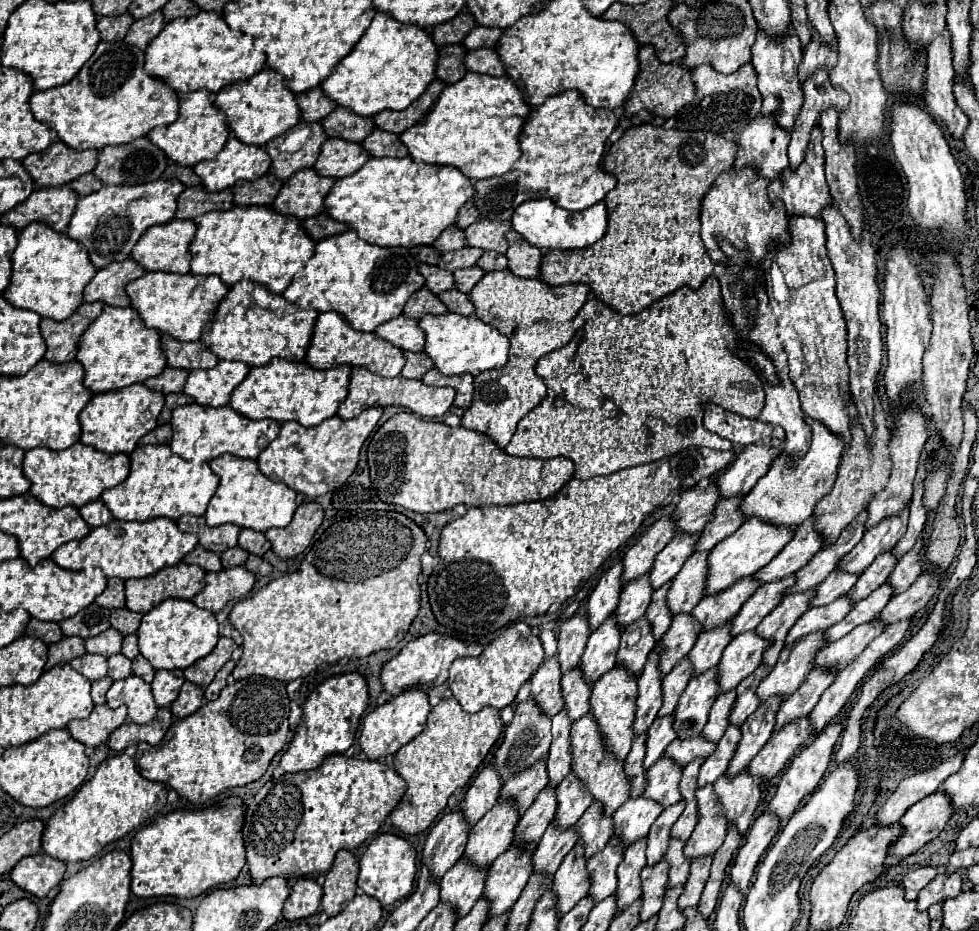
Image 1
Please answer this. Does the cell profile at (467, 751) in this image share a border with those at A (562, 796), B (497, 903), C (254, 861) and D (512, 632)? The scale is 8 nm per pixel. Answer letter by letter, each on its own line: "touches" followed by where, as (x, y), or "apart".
A: apart
B: apart
C: touches (405, 790)
D: touches (472, 712)

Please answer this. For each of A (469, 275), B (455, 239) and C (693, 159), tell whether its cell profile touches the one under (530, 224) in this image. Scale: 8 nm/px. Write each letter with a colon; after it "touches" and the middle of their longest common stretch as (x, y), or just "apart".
A: apart
B: apart
C: touches (592, 243)

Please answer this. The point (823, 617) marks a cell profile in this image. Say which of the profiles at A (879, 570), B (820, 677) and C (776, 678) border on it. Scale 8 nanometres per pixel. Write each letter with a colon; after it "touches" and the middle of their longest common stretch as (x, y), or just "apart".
A: touches (849, 599)
B: apart
C: touches (803, 636)

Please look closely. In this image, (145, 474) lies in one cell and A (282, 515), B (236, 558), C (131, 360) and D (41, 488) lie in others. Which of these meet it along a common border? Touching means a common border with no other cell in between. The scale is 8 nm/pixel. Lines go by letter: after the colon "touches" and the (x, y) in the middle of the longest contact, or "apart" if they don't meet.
A: touches (215, 490)
B: apart
C: apart
D: touches (122, 481)

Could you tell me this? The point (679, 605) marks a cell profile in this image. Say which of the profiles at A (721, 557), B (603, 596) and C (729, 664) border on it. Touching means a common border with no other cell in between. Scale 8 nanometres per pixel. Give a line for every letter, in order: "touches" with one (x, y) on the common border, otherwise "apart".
A: touches (705, 574)
B: apart
C: apart

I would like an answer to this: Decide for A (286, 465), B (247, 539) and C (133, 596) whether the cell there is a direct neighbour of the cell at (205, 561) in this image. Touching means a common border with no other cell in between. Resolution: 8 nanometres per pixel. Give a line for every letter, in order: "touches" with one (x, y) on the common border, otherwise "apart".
A: apart
B: apart
C: touches (195, 564)

